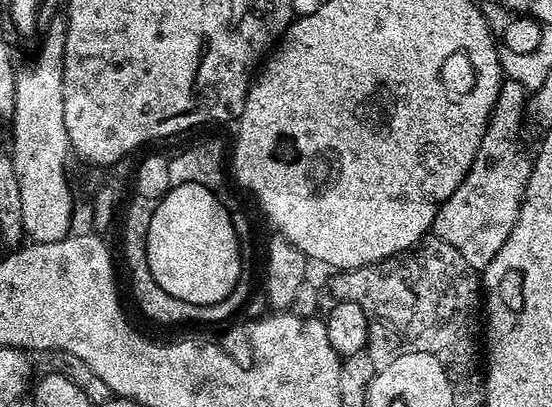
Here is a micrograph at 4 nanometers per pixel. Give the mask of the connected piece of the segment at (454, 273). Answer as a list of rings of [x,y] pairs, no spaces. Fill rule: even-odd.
[[[428,236],[415,248],[395,258],[383,258],[333,275],[328,282],[333,299],[342,296],[342,301],[358,300],[358,303],[364,302],[364,306],[376,302],[378,312],[389,321],[402,326],[408,322],[410,334],[402,335],[404,352],[412,353],[418,348],[424,348],[426,353],[444,350],[448,359],[452,354],[460,354],[456,366],[446,366],[448,376],[456,384],[465,382],[472,386],[476,382],[477,385],[478,362],[468,362],[468,358],[478,358],[478,339],[482,334],[482,282],[454,244]],[[428,342],[432,342],[432,346],[428,346]],[[464,350],[468,350],[468,354],[464,354]]]

